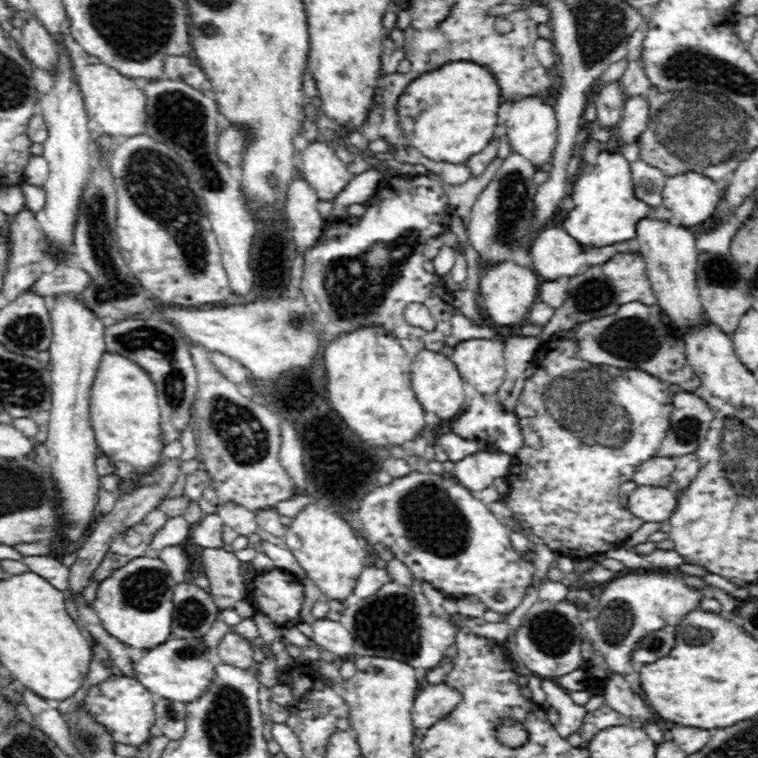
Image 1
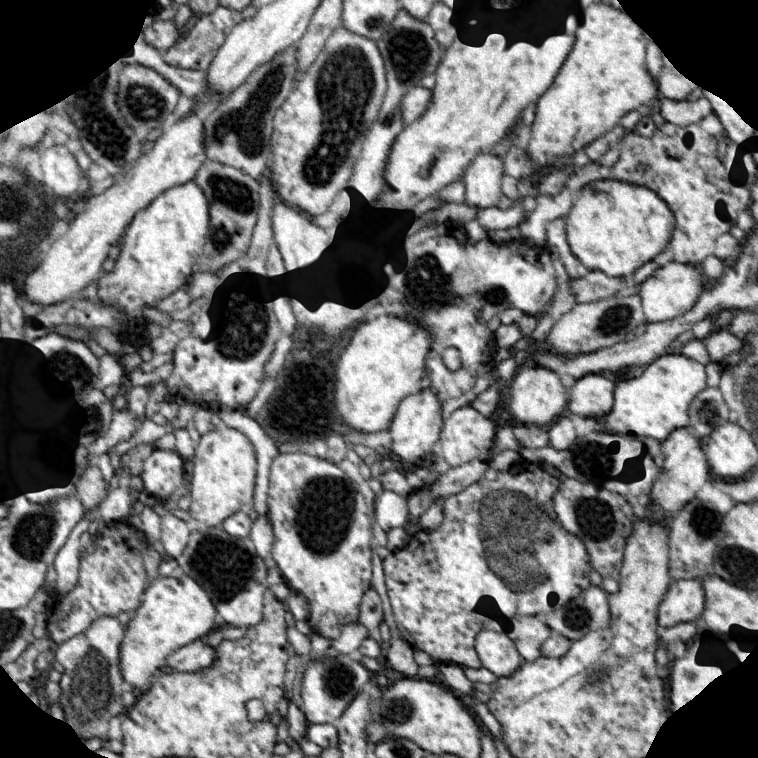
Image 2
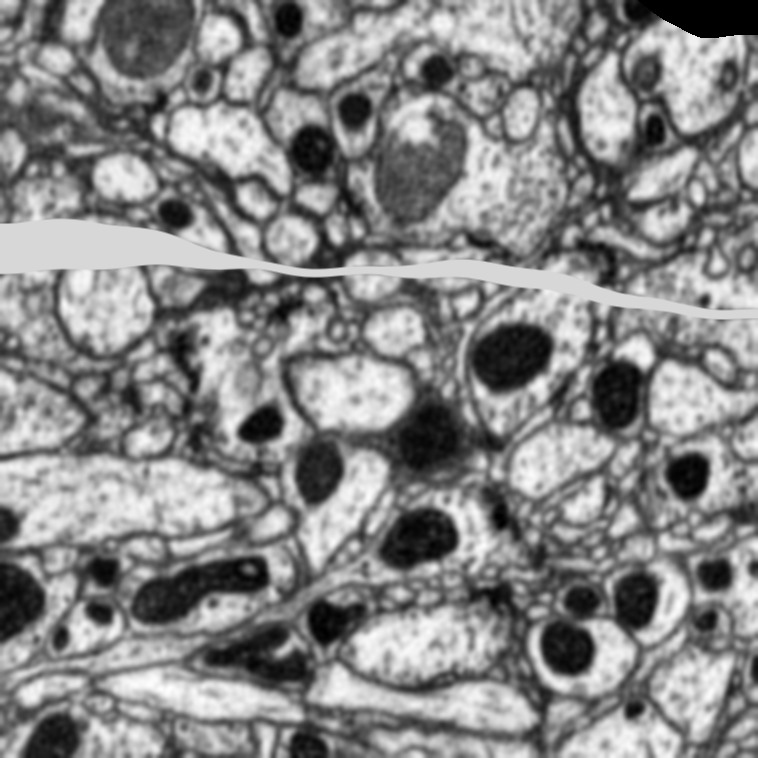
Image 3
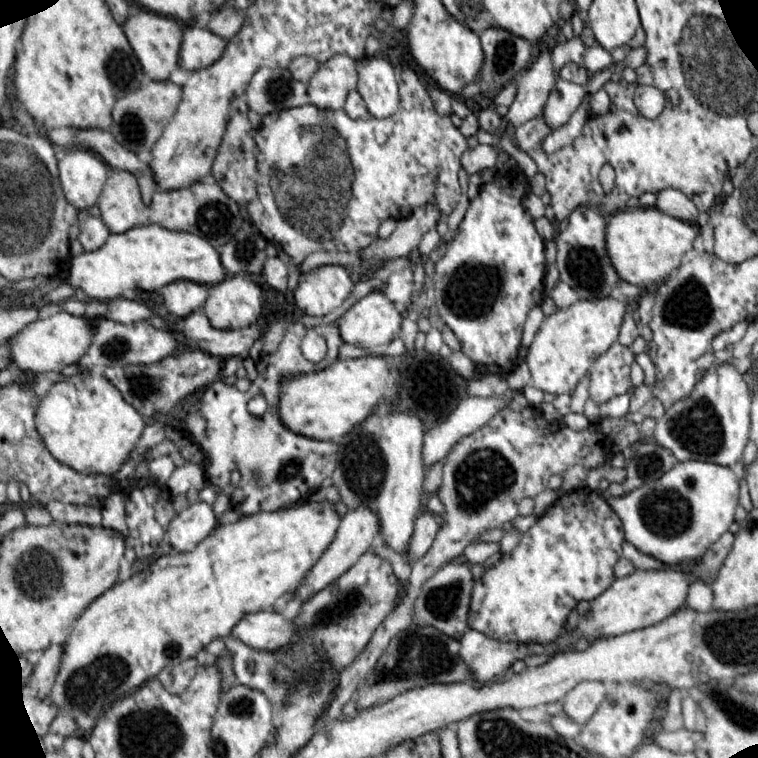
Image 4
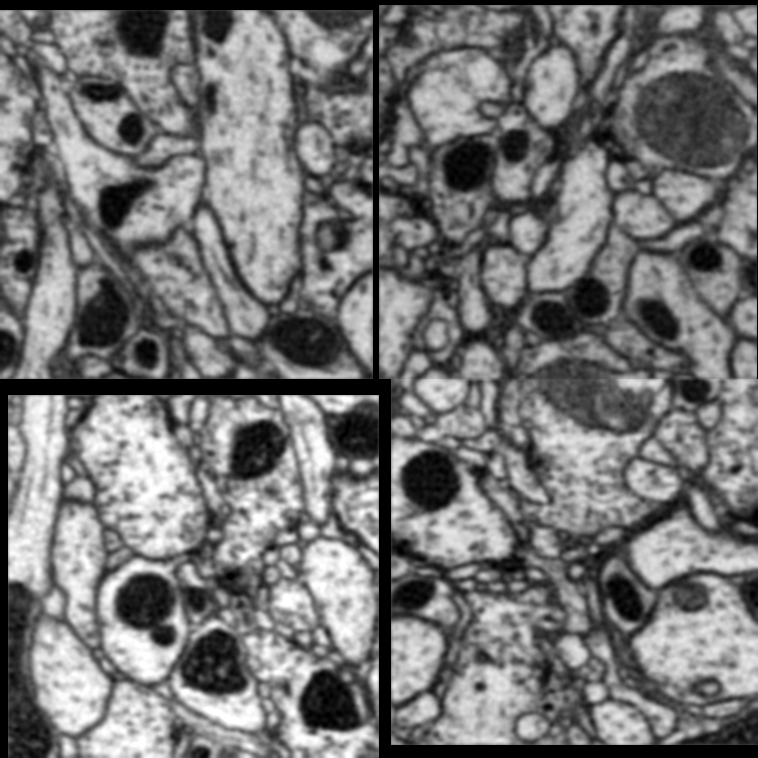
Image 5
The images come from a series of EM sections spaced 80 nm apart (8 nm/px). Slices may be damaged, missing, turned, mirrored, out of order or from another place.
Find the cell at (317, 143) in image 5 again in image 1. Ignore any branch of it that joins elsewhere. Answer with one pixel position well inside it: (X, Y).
(327, 174)

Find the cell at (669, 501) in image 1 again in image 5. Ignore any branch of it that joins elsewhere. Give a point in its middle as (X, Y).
(653, 481)

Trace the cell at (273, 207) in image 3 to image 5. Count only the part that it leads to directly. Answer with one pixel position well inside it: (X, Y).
(528, 233)

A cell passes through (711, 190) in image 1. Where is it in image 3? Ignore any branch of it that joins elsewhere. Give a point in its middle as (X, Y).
(220, 36)

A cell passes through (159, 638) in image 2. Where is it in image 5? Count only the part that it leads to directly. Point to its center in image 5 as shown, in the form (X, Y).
(409, 652)

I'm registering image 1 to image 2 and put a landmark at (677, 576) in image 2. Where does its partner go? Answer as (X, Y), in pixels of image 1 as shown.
(732, 324)

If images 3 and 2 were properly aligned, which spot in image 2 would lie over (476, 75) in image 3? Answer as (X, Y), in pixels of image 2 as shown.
(554, 640)

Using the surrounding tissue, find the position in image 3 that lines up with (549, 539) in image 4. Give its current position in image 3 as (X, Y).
(451, 614)

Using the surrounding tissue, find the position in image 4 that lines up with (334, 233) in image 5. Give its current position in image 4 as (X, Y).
(253, 477)

